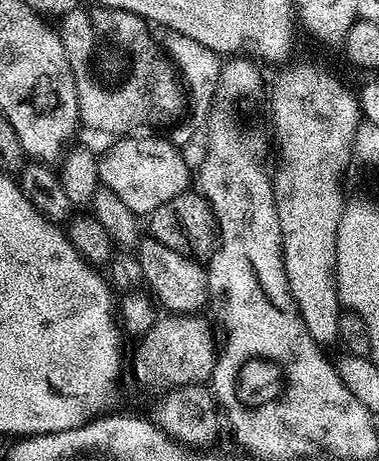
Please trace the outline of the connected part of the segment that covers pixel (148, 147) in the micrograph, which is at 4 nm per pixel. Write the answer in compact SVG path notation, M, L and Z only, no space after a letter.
M128 134L117 139L108 153L99 157L97 174L99 183L118 194L137 217L147 217L162 202L170 202L178 194L189 191L188 164L184 152L164 136Z

